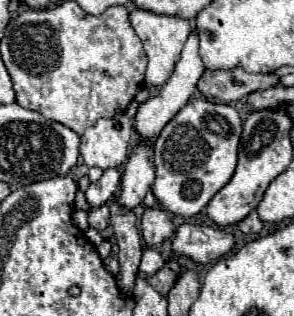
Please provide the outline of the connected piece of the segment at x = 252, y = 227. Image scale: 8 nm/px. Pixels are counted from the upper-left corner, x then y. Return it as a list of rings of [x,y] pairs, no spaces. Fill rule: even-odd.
[[[252,211],[244,221],[238,223],[238,227],[240,227],[242,233],[258,233],[258,231],[262,229],[262,225],[264,225],[264,223],[260,221],[260,217],[258,217],[256,211]]]

